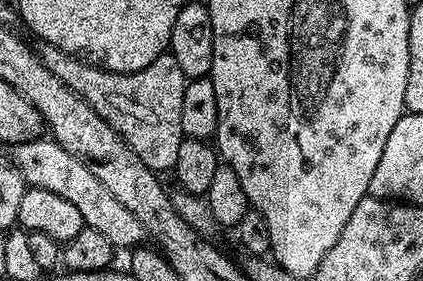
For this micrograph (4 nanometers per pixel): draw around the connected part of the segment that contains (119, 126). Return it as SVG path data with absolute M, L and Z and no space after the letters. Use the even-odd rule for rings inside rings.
M42 42L37 52L44 68L49 68L76 96L82 97L123 138L128 148L132 148L132 152L136 152L136 156L148 164L150 170L173 171L184 137L180 128L180 115L188 79L172 53L156 56L148 68L125 74L94 66L47 42Z

